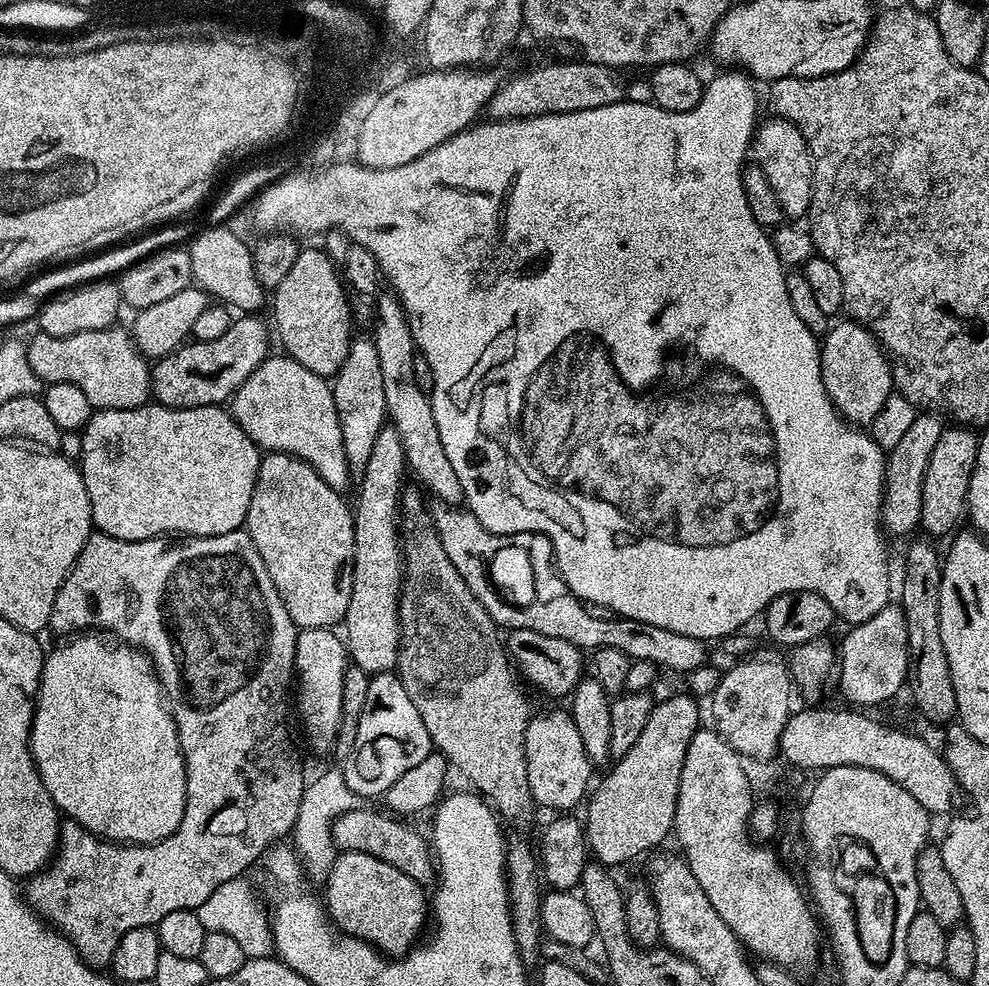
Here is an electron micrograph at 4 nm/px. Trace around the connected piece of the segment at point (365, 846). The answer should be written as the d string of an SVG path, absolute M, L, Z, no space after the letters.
M366 806L352 808L333 822L333 842L337 849L340 852L357 852L370 854L370 858L382 858L382 862L394 866L394 870L402 870L402 874L414 878L421 886L428 886L428 883L431 885L438 869L434 863L429 837L425 833L423 836L418 829L411 828L408 825L411 823L403 819L366 808Z

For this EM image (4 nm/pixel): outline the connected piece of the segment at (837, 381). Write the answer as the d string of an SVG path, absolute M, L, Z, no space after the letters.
M845 319L845 324L833 323L820 346L820 369L826 394L841 417L852 426L871 425L872 419L882 410L886 398L893 395L892 366L873 336L863 324Z

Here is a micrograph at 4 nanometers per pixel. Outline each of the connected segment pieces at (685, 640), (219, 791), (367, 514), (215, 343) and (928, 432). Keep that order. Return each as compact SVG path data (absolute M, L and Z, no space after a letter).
M443 502L435 506L436 508L433 507L430 515L444 551L449 555L450 562L458 570L462 580L466 582L466 586L470 587L470 592L478 598L478 602L490 614L497 627L507 631L514 629L537 631L538 634L570 642L575 648L584 652L592 652L600 648L616 649L632 660L652 661L663 669L668 668L681 672L681 674L694 671L707 659L705 652L702 651L702 642L696 638L674 634L673 631L662 630L661 627L650 626L640 620L617 616L610 619L593 618L584 602L569 592L553 600L536 601L524 607L518 607L513 603L500 603L492 588L485 583L482 566L482 562L489 556L489 553L494 552L497 536L492 531L486 530L466 508L447 505Z
M244 530L217 536L194 536L187 542L180 538L119 540L113 536L93 534L89 536L86 546L80 551L80 557L74 562L70 574L62 582L58 590L58 598L54 598L54 610L50 610L48 628L51 631L64 632L60 634L76 634L81 630L103 630L115 639L130 644L133 648L139 648L141 652L146 652L152 667L156 669L160 686L164 690L168 711L176 720L178 742L180 749L184 751L186 806L182 822L178 830L170 834L170 838L162 838L156 844L118 844L110 840L101 840L99 836L86 831L80 824L61 823L60 843L52 863L43 872L37 872L31 877L27 881L28 889L26 887L23 889L23 899L28 901L30 907L36 909L36 915L51 924L56 931L61 932L79 950L81 958L91 968L104 970L111 965L114 950L118 942L122 942L122 934L135 928L151 928L159 924L162 918L166 918L170 910L197 910L210 898L214 890L223 883L243 877L247 873L247 868L255 860L257 863L269 848L281 843L285 839L284 835L287 837L293 831L306 783L304 768L300 765L295 750L292 749L292 736L288 733L290 685L294 680L298 629L290 618L290 614L286 614L286 606L282 598L278 598L278 590L274 590L274 582L270 582L270 574L266 574L266 562L262 562L254 542Z
M386 426L378 434L374 450L370 450L370 462L366 462L366 470L359 481L360 493L356 496L356 504L354 500L354 574L350 606L342 621L351 663L369 674L393 671L400 659L400 589L404 582L404 558L398 517L401 515L400 497L405 483L404 472L406 476L402 438L398 436L398 430Z
M244 314L239 318L233 319L230 330L226 330L226 334L212 339L210 342L202 342L201 340L192 340L175 348L170 354L159 357L151 365L152 373L152 391L155 403L163 404L165 408L201 408L202 406L223 405L225 402L231 401L232 396L242 386L242 382L246 382L246 378L250 378L250 374L254 374L254 370L258 370L258 366L262 361L267 360L270 355L268 349L268 332L270 336L270 328L260 321L261 317L256 314Z
M919 413L913 425L906 430L898 446L889 449L885 461L885 498L881 508L881 523L889 535L904 536L919 527L921 518L922 482L930 455L938 444L944 429L943 419L937 413Z

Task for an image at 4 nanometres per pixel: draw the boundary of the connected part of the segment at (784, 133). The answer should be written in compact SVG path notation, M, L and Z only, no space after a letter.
M771 118L759 125L754 137L754 160L766 174L770 187L774 190L774 198L778 198L780 208L785 217L807 217L808 207L812 201L812 155L808 153L806 138L790 122L779 118Z

